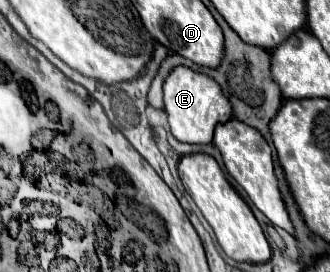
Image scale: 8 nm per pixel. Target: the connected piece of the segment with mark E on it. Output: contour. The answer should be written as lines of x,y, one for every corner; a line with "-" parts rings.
184,65
174,67
164,81
164,111
168,113
172,135
184,143
210,143
214,127
230,121
232,117
230,101
224,97
218,83

